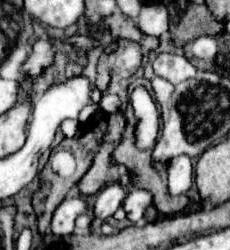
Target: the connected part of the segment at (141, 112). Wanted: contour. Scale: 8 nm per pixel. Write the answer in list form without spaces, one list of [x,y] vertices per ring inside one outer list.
[[[137,86],[129,98],[133,110],[135,110],[135,118],[137,118],[137,126],[135,126],[135,144],[139,150],[149,150],[155,146],[157,140],[157,132],[159,132],[159,110],[155,100],[151,98],[151,94],[143,88]]]

